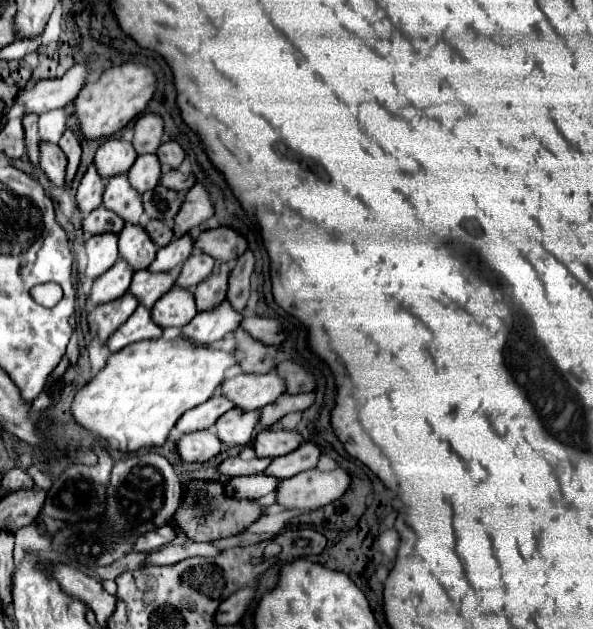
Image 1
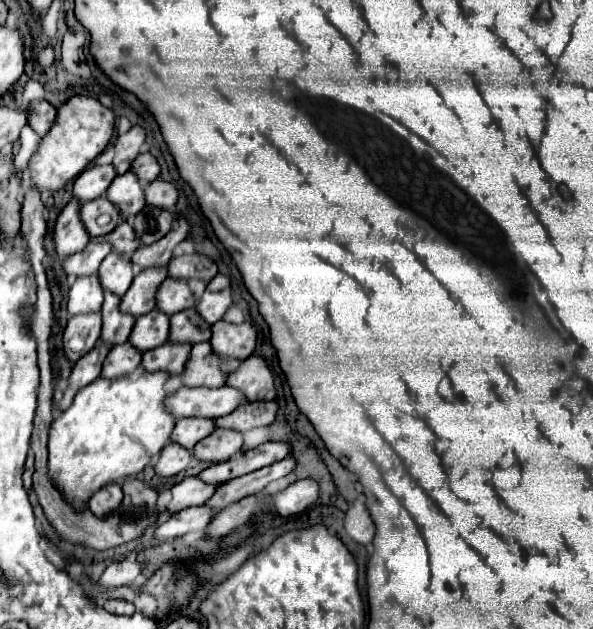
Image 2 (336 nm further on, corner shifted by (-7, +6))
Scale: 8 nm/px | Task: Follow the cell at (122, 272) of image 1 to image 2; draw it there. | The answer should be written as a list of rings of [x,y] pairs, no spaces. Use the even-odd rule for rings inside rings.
[[[100,313],[70,317],[62,335],[62,349],[66,359],[70,363],[76,363],[88,351],[92,351],[100,337],[100,329],[102,329]]]

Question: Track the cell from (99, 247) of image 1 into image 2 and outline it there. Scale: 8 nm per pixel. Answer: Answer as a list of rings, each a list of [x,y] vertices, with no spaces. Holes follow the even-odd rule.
[[[96,275],[80,277],[74,281],[68,293],[68,315],[82,315],[82,313],[96,313],[102,309],[104,291]]]

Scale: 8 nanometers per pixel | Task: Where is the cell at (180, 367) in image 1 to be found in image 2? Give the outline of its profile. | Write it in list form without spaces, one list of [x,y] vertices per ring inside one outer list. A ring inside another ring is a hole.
[[[142,373],[136,381],[130,377],[122,379],[102,379],[98,377],[90,385],[82,387],[70,409],[66,409],[58,419],[52,421],[50,439],[48,439],[48,477],[52,483],[56,481],[60,491],[72,499],[72,503],[80,503],[80,507],[88,505],[88,499],[108,483],[116,483],[122,477],[138,475],[150,461],[156,457],[164,445],[170,441],[170,433],[174,429],[176,419],[164,407],[164,383],[168,373]]]

